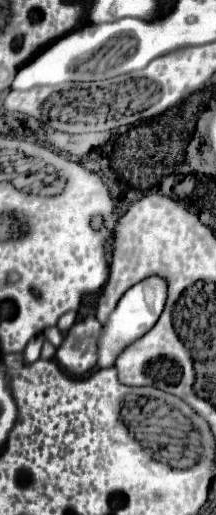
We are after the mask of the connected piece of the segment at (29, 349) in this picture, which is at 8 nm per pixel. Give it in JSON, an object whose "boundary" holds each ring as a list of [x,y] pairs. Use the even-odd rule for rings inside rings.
{"boundary":[[[38,334],[34,338],[30,338],[30,342],[26,344],[26,350],[24,350],[24,356],[26,356],[26,362],[34,362],[40,358],[40,348],[42,348],[42,342],[44,342],[44,334]]]}

